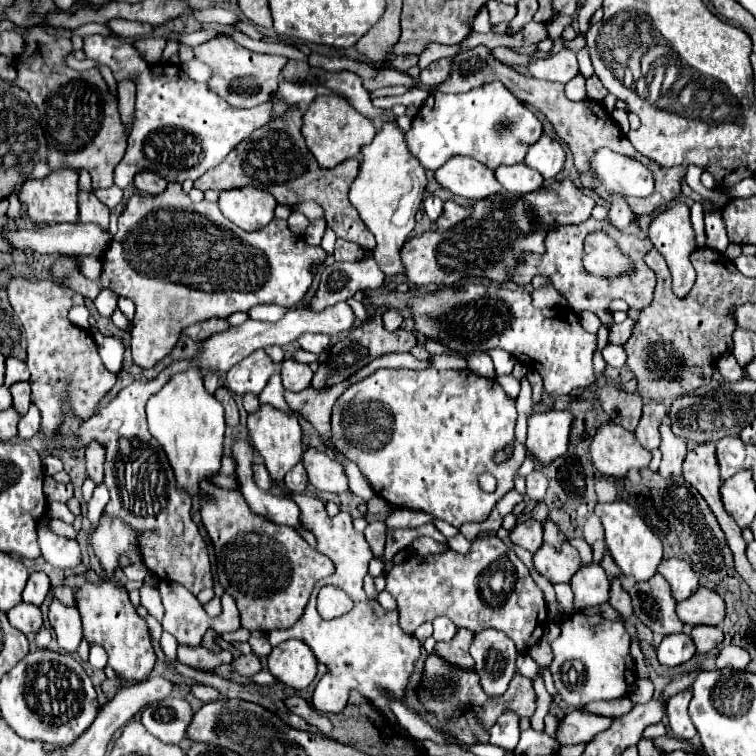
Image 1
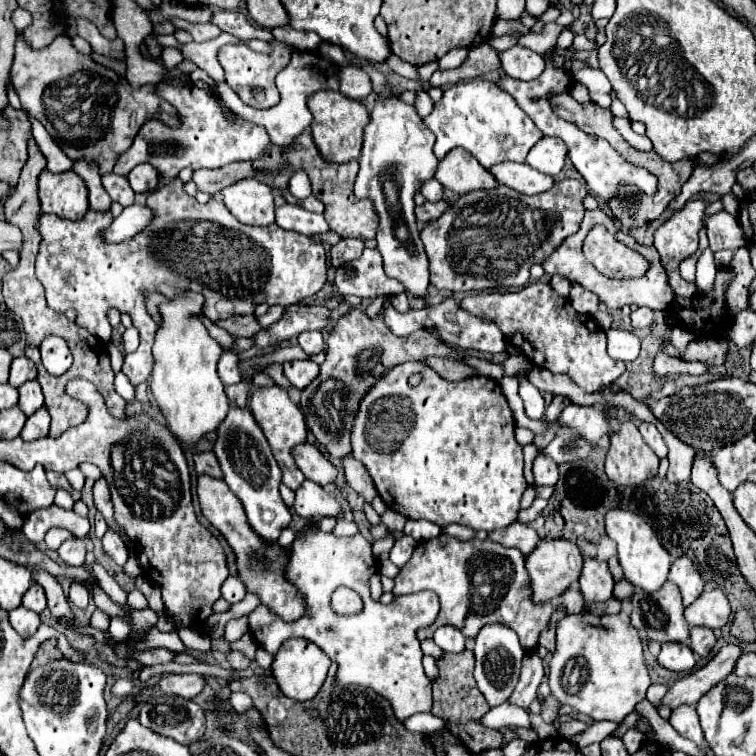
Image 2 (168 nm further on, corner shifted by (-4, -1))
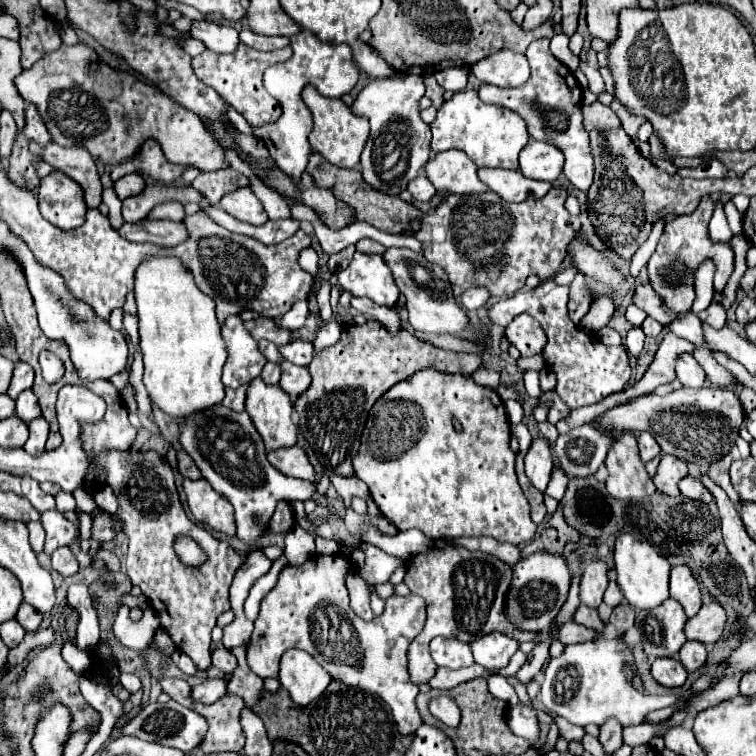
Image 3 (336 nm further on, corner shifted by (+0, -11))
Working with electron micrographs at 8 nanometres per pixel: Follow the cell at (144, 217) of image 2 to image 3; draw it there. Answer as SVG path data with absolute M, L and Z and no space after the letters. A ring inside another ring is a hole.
M137 221L125 223L119 233L133 243L155 243L161 247L175 247L189 239L187 227L173 221Z

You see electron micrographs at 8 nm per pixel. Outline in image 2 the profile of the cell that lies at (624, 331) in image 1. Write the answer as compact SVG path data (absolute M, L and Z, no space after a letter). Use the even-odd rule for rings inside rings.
M639 307L637 311L631 313L631 329L645 329L653 323L653 311L649 307Z

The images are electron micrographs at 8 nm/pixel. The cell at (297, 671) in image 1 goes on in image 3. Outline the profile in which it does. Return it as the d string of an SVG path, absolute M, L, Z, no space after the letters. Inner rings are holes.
M289 649L281 657L279 681L297 705L309 705L331 683L331 675L305 651Z

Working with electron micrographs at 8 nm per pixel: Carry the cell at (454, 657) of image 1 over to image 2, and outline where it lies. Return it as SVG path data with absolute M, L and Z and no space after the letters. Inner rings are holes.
M465 649L461 653L443 653L443 657L437 661L439 675L433 681L433 709L431 713L449 721L447 729L473 753L481 753L493 747L503 745L503 737L495 729L487 729L477 723L481 715L489 711L489 705L483 697L483 693L477 689L477 683L473 679L473 651Z

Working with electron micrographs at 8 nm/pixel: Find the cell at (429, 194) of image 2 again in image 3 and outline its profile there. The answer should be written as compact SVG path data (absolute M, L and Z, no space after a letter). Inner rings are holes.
M419 175L415 177L413 181L409 181L409 187L407 191L413 195L413 199L417 201L429 201L433 195L435 195L435 187L433 183L425 177L425 175Z

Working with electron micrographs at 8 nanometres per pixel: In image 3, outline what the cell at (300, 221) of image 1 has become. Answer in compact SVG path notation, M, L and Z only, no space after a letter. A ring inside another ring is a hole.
M301 31L299 35L293 35L291 49L293 49L293 57L289 61L271 65L265 71L265 89L269 91L269 95L273 95L279 101L283 115L271 125L253 129L253 133L257 139L265 141L275 165L281 167L281 171L285 171L291 179L301 179L301 173L305 171L307 161L313 153L311 145L307 141L307 137L313 129L313 119L311 119L311 111L305 107L305 103L301 99L303 87L307 83L311 83L327 97L341 97L343 93L349 93L355 87L355 83L359 79L359 69L353 61L353 53L351 53L349 45L323 43L311 31Z

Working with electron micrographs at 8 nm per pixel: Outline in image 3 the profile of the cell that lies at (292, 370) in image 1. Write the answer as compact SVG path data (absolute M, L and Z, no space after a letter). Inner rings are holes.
M283 361L281 363L281 389L285 393L289 393L293 399L299 397L303 391L309 389L311 385L311 373L307 367L299 367L299 365L293 365L289 361Z

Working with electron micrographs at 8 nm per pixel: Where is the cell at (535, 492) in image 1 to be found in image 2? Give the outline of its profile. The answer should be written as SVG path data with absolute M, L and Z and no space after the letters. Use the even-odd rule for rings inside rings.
M539 455L533 463L533 475L535 475L535 485L555 485L559 471L557 465L553 465L553 461Z

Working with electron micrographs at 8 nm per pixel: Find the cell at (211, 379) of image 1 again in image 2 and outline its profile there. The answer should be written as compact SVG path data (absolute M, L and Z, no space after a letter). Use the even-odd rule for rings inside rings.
M227 351L227 353L221 355L217 373L219 373L219 379L223 381L223 385L233 385L233 383L239 383L241 381L239 357L235 355L235 351Z

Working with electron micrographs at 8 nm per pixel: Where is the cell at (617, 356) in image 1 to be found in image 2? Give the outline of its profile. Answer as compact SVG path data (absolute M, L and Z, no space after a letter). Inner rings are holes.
M605 329L607 335L607 353L617 361L633 361L639 355L641 341L637 335L627 329Z

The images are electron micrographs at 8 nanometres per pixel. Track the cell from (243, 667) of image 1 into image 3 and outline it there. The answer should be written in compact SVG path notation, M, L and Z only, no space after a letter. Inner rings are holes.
M217 647L217 649L211 651L211 665L221 669L225 675L231 675L233 669L237 667L237 659L235 659L235 655L229 649Z

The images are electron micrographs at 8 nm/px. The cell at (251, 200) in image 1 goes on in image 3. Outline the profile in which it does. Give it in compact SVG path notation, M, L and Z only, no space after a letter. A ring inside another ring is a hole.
M241 187L233 193L227 193L219 201L219 205L239 221L245 221L251 225L261 225L267 221L267 213L263 211L261 201L255 197L255 193L249 187Z

